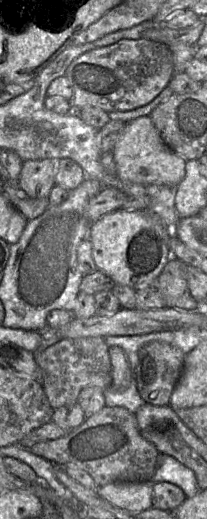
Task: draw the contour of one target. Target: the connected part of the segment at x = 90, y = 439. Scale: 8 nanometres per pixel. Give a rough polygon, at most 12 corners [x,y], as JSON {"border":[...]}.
{"border":[[105,406],[29,450],[98,487],[151,481],[160,454],[135,414]]}

